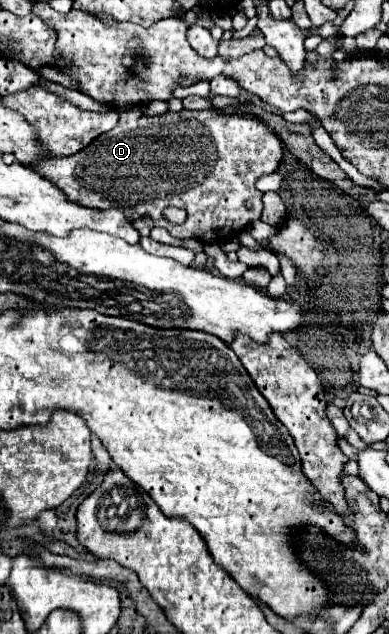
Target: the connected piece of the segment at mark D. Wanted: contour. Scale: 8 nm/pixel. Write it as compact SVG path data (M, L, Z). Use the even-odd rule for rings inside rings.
M132 106L132 108L124 108L118 112L120 114L120 120L116 124L116 128L112 128L110 132L104 132L102 136L98 136L88 148L84 148L82 152L70 156L70 158L46 158L46 160L40 160L32 166L32 170L36 170L40 176L48 178L50 182L54 182L56 186L60 186L60 190L64 190L64 194L72 200L72 202L78 202L82 206L90 206L90 208L118 208L126 214L126 218L130 222L138 220L140 216L150 216L154 220L154 226L162 226L166 228L174 238L198 238L200 242L218 242L224 238L234 238L236 234L240 234L250 222L258 220L260 214L262 214L262 192L256 190L256 180L264 174L272 174L276 168L278 168L278 162L282 160L282 144L278 140L278 136L274 134L274 130L264 124L262 120L258 120L256 116L252 114L226 114L226 112L218 112L218 110L200 110L200 112L192 112L192 110L180 110L180 112L166 112L166 114L160 114L160 116L146 116L138 106ZM168 206L178 206L178 208L184 208L188 212L188 218L184 224L180 226L174 226L170 224L168 220L164 220L162 212L164 208Z

